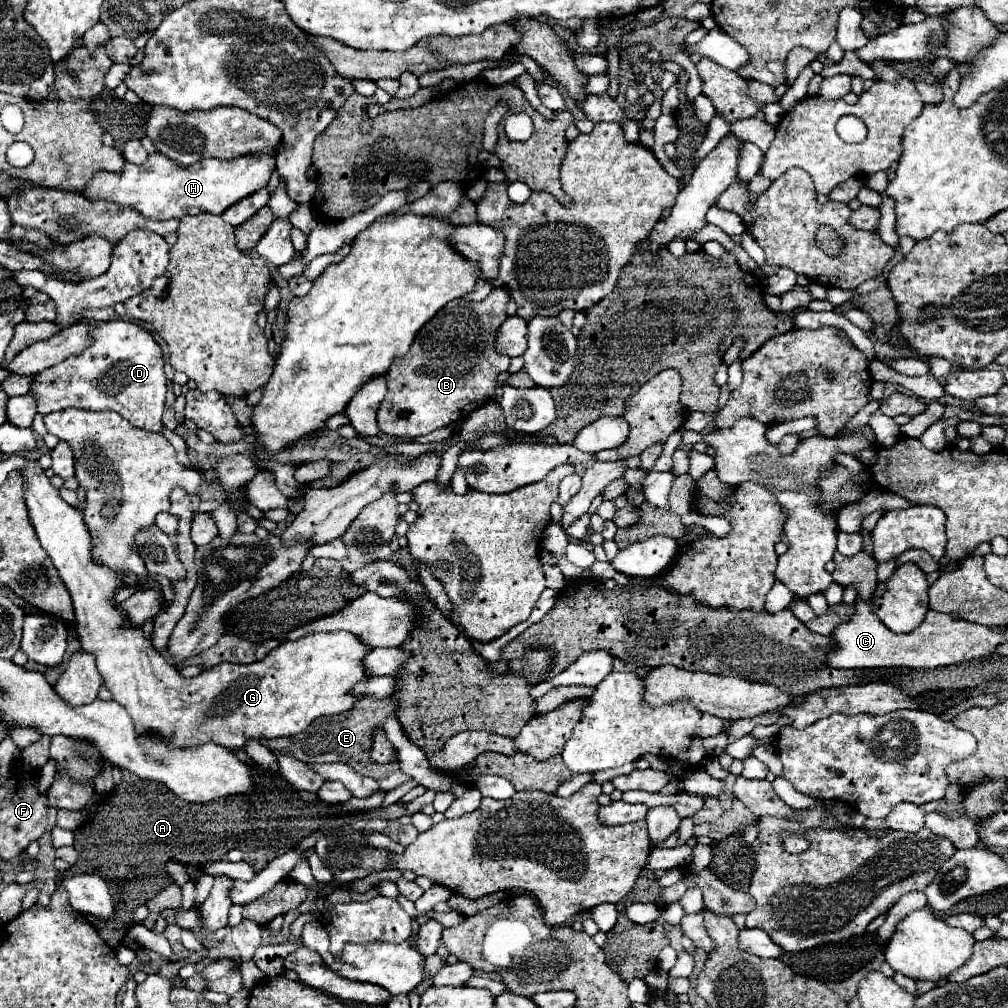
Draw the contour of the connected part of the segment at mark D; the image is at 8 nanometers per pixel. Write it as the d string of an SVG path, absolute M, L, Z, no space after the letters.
M109 320L95 324L93 344L79 356L51 366L37 374L31 388L37 398L39 414L59 412L67 408L105 412L113 410L127 418L133 426L147 432L161 430L161 414L165 408L167 376L163 370L163 350L149 330L127 322Z

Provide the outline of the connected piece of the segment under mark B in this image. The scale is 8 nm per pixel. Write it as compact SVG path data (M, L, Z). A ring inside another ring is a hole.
M495 286L489 298L467 302L463 298L445 304L415 336L409 352L395 358L387 372L387 396L377 410L379 430L389 436L423 436L441 426L449 426L467 418L479 406L497 398L497 376L509 368L509 358L495 348L495 334L507 318L509 294L503 286Z

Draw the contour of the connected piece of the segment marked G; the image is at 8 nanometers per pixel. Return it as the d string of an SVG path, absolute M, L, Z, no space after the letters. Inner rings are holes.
M29 460L27 466L21 468L21 474L27 482L25 500L39 542L47 550L49 558L59 570L61 580L71 592L81 650L95 656L97 670L103 676L105 686L113 694L113 700L125 706L125 710L135 722L135 730L159 730L173 746L195 746L211 740L233 750L243 748L245 740L249 738L259 740L299 734L319 716L341 714L357 704L359 698L351 690L357 682L365 682L371 678L363 664L365 656L371 652L371 646L365 646L365 642L351 632L313 632L295 642L285 640L263 660L257 660L253 664L221 662L195 678L183 678L159 656L151 642L143 638L141 630L117 630L117 626L121 626L121 614L117 614L117 606L111 604L113 590L117 588L117 578L113 578L111 570L105 570L101 564L93 562L89 554L91 538L83 524L83 512L69 506L59 496L57 488L51 486L49 478L43 474L43 468L35 460Z

